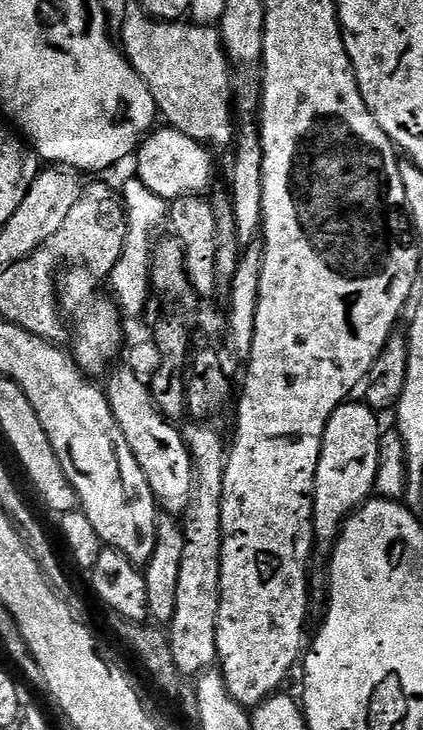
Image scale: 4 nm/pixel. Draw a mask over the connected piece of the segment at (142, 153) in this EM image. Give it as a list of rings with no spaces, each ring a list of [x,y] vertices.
[[[171,126],[157,127],[145,136],[144,141],[134,153],[136,160],[135,175],[147,189],[152,190],[158,198],[171,202],[180,196],[195,196],[207,193],[212,184],[212,175],[216,168],[212,165],[212,156],[207,147],[199,140],[182,134]]]

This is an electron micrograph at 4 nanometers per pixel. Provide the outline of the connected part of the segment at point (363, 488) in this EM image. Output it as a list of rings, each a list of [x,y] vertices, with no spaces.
[[[345,402],[339,404],[330,414],[324,431],[324,442],[320,446],[318,458],[318,470],[314,478],[314,490],[312,491],[312,530],[317,541],[320,540],[325,546],[336,543],[340,537],[340,530],[345,520],[360,507],[361,504],[373,499],[376,491],[376,479],[378,478],[380,440],[382,428],[375,411],[363,402]]]

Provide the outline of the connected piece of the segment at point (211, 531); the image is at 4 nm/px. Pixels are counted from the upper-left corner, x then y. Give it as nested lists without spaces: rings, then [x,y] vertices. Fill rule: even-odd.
[[[212,424],[183,425],[182,435],[192,455],[192,465],[196,468],[196,487],[192,489],[192,500],[188,503],[188,511],[183,513],[182,527],[184,545],[182,546],[182,566],[178,569],[178,606],[174,606],[174,614],[167,629],[170,650],[174,650],[174,662],[178,662],[178,670],[192,678],[201,672],[209,671],[217,663],[218,657],[218,610],[220,609],[220,571],[222,570],[222,486],[224,485],[224,465],[226,463],[226,440]]]

